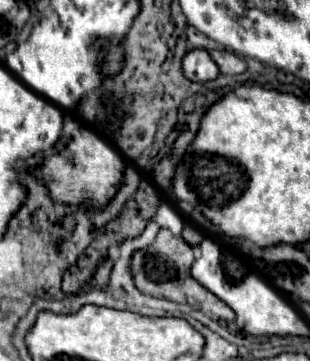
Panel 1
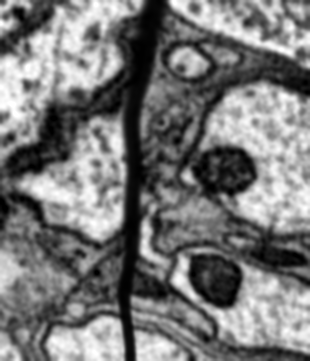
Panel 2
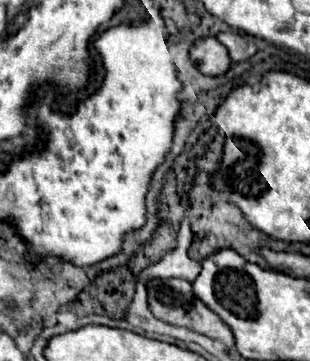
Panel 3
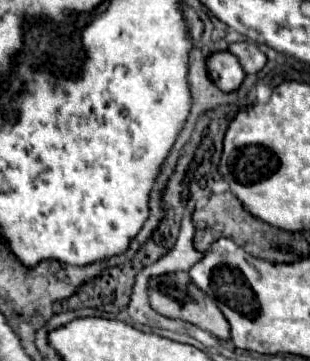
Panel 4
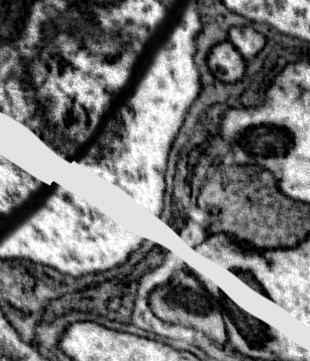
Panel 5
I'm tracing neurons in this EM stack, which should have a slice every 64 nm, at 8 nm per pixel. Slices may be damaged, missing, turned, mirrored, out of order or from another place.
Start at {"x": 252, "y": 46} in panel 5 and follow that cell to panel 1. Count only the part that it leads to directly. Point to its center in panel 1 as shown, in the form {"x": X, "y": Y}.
{"x": 228, "y": 64}

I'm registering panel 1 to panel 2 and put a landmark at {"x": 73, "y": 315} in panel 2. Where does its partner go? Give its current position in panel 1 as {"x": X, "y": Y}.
{"x": 64, "y": 308}

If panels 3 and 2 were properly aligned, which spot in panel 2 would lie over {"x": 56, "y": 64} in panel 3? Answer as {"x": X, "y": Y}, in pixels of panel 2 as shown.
{"x": 68, "y": 55}

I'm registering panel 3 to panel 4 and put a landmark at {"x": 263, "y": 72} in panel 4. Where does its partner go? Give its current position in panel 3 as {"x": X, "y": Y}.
{"x": 256, "y": 62}

